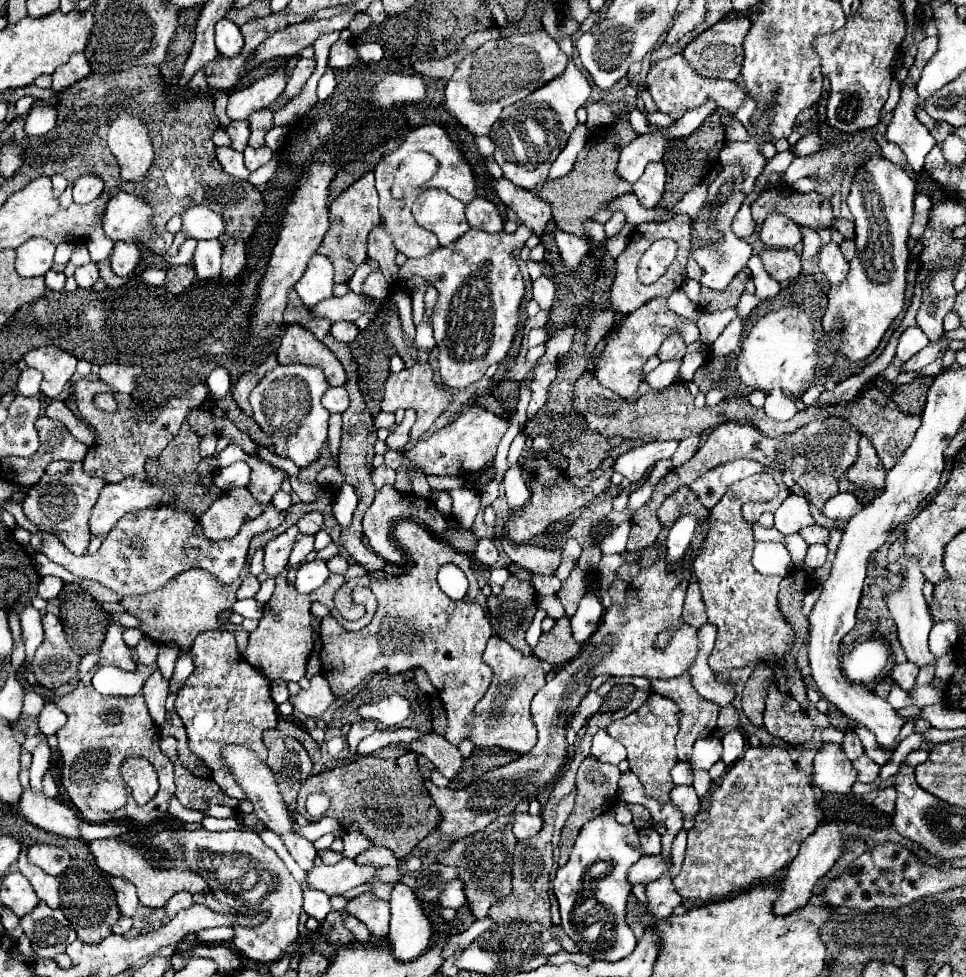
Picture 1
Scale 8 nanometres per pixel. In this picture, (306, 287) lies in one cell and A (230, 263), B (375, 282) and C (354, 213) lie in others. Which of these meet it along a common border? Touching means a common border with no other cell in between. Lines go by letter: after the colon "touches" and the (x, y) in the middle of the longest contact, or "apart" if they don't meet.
A: apart
B: apart
C: touches (331, 264)

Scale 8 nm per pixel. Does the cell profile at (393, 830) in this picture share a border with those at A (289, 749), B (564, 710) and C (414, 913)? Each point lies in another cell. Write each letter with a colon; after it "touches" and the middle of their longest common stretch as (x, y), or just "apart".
A: touches (299, 790)
B: touches (433, 803)
C: apart

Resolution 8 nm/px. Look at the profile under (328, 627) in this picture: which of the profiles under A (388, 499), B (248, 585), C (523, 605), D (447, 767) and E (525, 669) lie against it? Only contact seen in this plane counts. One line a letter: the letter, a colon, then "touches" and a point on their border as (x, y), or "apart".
A: touches (419, 525)
B: apart
C: touches (490, 622)
D: touches (449, 741)
E: touches (487, 688)

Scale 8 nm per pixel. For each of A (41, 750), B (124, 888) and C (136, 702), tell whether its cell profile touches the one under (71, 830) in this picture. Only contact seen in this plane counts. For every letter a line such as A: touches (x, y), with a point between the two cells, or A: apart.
A: touches (35, 789)
B: apart
C: touches (78, 814)

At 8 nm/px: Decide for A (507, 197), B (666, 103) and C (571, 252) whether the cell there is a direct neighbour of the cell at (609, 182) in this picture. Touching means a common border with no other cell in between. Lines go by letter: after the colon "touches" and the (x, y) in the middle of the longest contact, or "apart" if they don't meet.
A: touches (546, 202)
B: apart
C: touches (569, 232)

